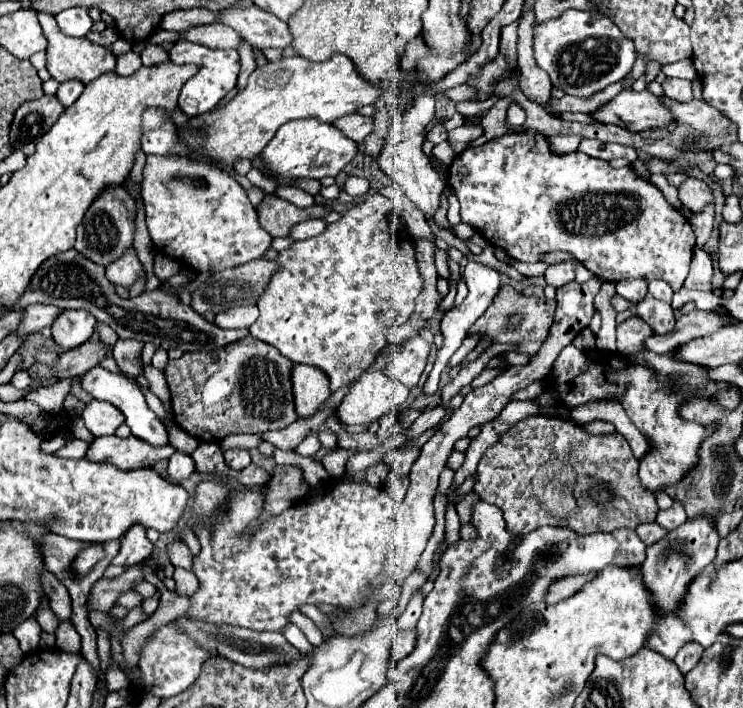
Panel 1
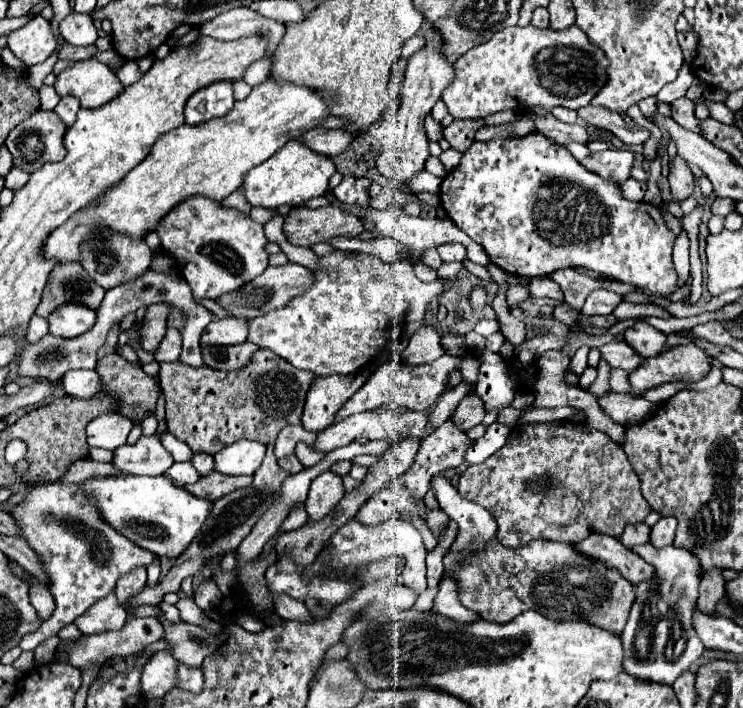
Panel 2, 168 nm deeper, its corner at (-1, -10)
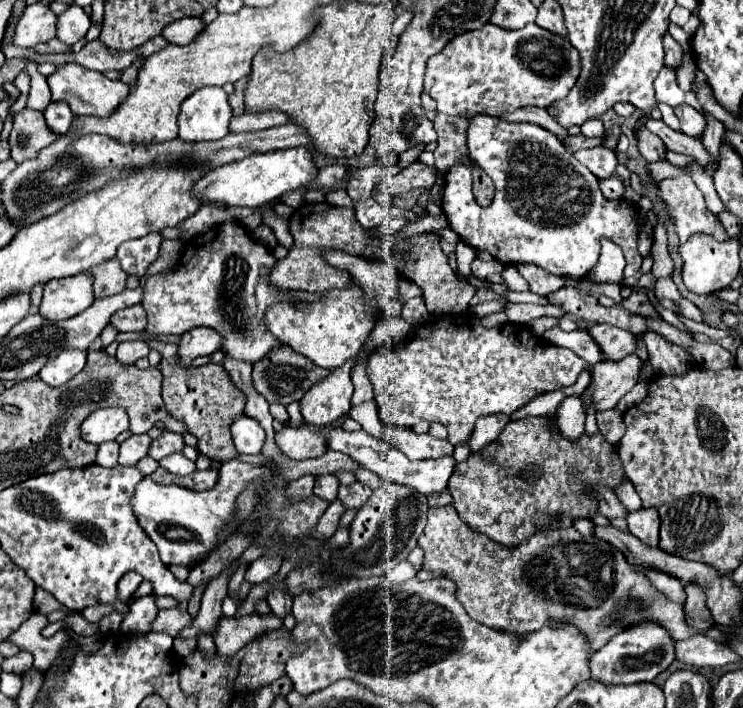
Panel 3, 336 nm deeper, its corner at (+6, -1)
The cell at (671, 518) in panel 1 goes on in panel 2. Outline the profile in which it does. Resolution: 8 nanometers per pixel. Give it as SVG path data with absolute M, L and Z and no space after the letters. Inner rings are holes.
M674 516L660 518L660 520L650 528L650 544L654 544L654 548L670 546L670 544L674 542L676 524L678 524L678 522L674 520Z

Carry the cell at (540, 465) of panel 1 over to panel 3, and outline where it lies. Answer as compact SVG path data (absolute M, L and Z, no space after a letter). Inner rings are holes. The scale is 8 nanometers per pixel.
M525 417L509 421L499 439L491 441L481 451L475 451L465 461L461 461L449 479L449 491L453 495L453 507L459 511L463 521L467 521L467 525L471 525L477 531L483 531L487 537L505 547L515 547L521 541L533 537L535 533L565 529L571 527L573 521L579 517L587 519L599 513L599 501L585 493L587 487L605 485L611 491L617 491L623 483L625 471L621 457L617 449L605 441L601 433L583 433L577 441L571 441L563 437L563 433L551 421L551 417ZM535 515L545 515L549 519L549 525L537 529L533 521Z

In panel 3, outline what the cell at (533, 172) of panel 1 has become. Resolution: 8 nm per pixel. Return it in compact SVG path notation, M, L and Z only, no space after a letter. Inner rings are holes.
M475 115L471 117L471 123L469 123L469 129L467 129L467 149L469 149L469 159L473 161L473 165L469 163L455 163L445 175L443 175L443 193L441 193L441 207L443 207L443 213L449 221L449 227L465 241L469 243L471 247L479 249L479 251L487 251L493 255L493 259L501 261L503 265L519 265L519 263L533 263L541 269L545 269L547 273L553 273L553 275L569 275L569 277L587 277L589 271L593 269L593 265L597 263L599 259L599 251L601 251L601 243L599 239L601 237L607 237L611 239L613 243L617 243L621 249L623 249L623 255L625 255L625 261L627 261L627 267L625 267L625 285L635 285L639 279L641 279L641 253L637 249L639 245L639 233L641 233L641 223L639 223L639 213L637 213L637 207L627 201L627 199L605 199L603 193L601 193L601 187L599 187L599 179L587 171L587 167L583 167L567 149L565 145L553 135L549 133L547 129L539 127L539 125L531 125L531 123L505 123L501 121L499 117L491 117L491 115ZM475 169L481 169L483 173L487 173L491 179L493 179L493 185L495 185L495 197L491 201L491 205L487 207L481 207L473 195L473 171Z

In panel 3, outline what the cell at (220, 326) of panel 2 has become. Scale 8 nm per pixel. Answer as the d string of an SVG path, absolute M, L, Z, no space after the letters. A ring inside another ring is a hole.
M195 327L181 335L179 361L181 361L181 365L191 365L191 361L195 357L219 351L221 345L223 345L223 337L217 331L213 331L209 327Z

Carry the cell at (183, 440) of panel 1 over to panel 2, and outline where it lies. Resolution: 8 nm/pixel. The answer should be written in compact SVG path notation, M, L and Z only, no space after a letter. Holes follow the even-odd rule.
M194 454L192 464L194 464L194 468L196 468L202 476L214 472L214 458L212 458L210 454Z

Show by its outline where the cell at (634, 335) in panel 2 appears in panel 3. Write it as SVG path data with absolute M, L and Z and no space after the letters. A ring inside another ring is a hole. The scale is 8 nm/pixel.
M595 323L587 331L603 347L605 359L617 361L617 359L623 359L623 357L635 353L635 349L637 349L637 335L633 335L625 329L619 329L619 327L607 325L607 323Z

